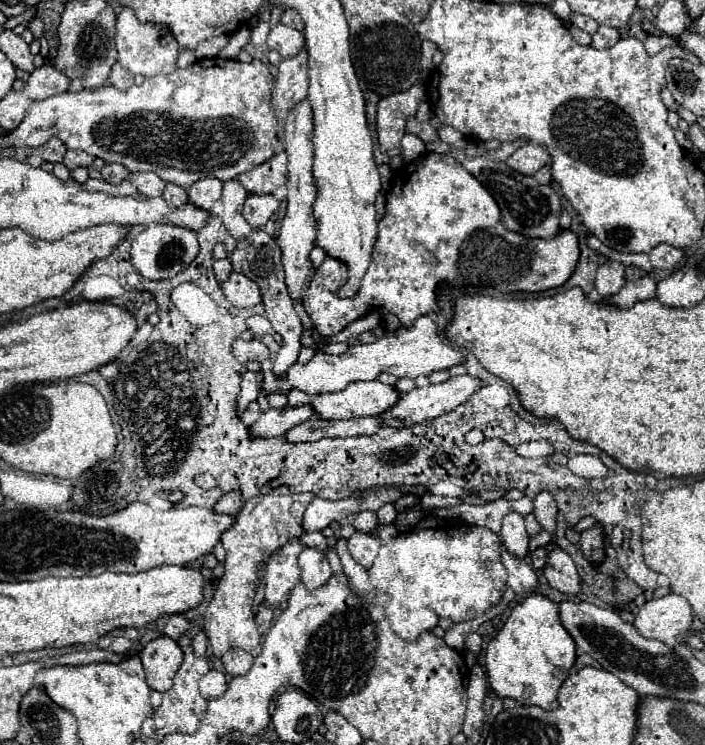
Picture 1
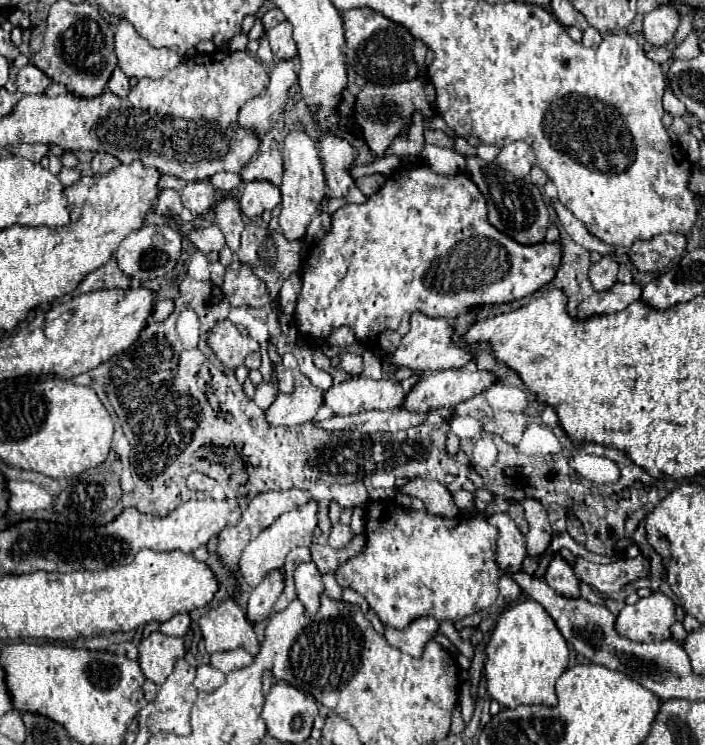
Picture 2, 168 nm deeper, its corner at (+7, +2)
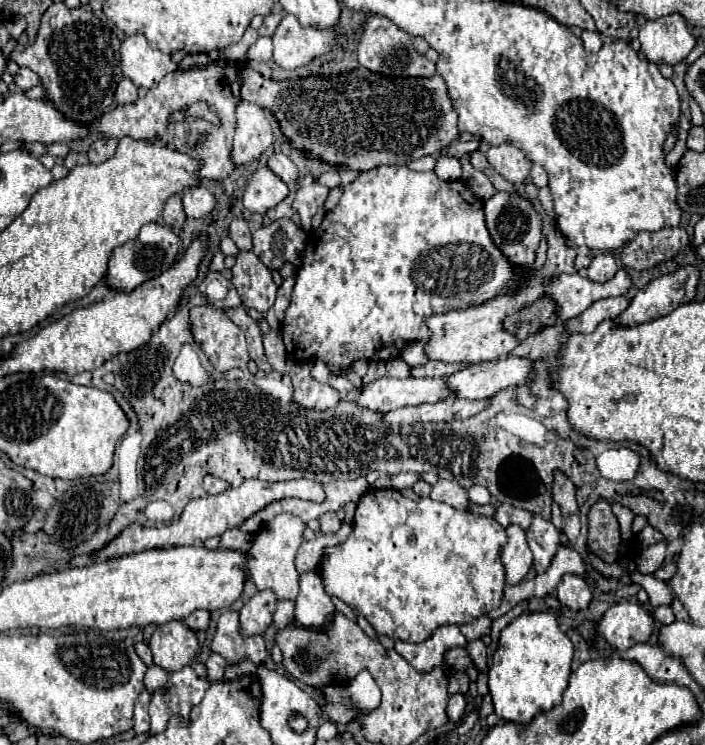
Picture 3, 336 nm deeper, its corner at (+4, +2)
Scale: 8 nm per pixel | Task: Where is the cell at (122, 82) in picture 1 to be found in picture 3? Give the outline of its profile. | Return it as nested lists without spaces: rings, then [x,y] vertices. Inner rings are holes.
[[[121,79],[117,91],[115,91],[115,101],[119,105],[135,103],[137,101],[137,87],[131,83],[131,79]]]

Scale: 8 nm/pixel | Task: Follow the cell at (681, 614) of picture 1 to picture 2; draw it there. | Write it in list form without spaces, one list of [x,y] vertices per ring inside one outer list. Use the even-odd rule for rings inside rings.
[[[652,593],[636,605],[626,605],[618,619],[616,631],[632,641],[666,641],[672,637],[670,627],[676,623],[676,605],[664,593]]]

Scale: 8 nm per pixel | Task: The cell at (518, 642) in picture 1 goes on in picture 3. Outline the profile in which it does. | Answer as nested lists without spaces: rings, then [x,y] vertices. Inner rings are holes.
[[[523,613],[513,619],[497,643],[489,669],[489,693],[497,717],[529,725],[537,713],[547,713],[561,703],[571,675],[573,645],[551,613]]]

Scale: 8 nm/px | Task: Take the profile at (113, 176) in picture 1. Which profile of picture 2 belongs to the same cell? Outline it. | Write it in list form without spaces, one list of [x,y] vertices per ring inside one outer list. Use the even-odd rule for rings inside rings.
[[[96,153],[94,159],[92,159],[92,171],[94,171],[94,175],[106,175],[106,173],[110,173],[116,167],[120,167],[120,161],[116,157],[112,157],[112,155]]]

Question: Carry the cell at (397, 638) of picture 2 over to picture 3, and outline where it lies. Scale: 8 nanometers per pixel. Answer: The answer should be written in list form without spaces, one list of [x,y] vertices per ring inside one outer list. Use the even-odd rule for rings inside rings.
[[[443,625],[423,643],[395,641],[395,651],[419,673],[429,673],[433,667],[445,669],[445,653],[453,647],[467,647],[467,639],[457,625]]]

